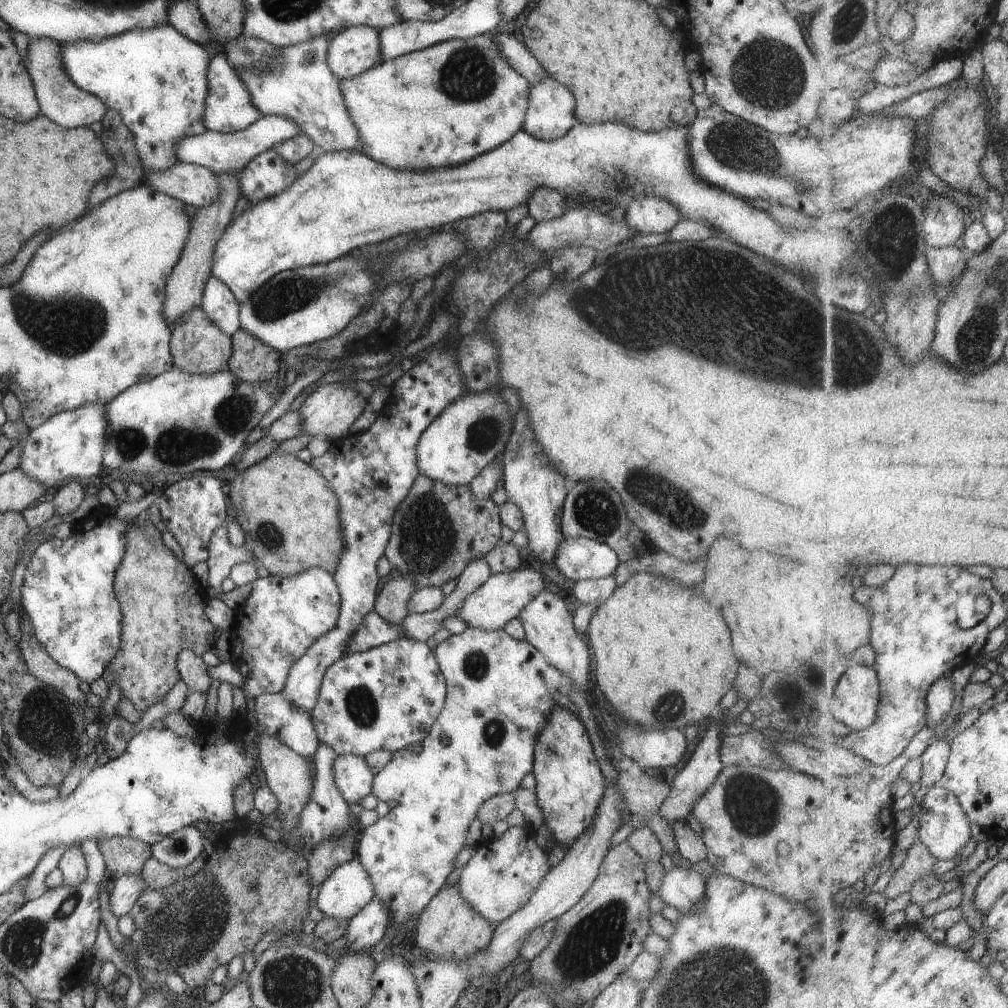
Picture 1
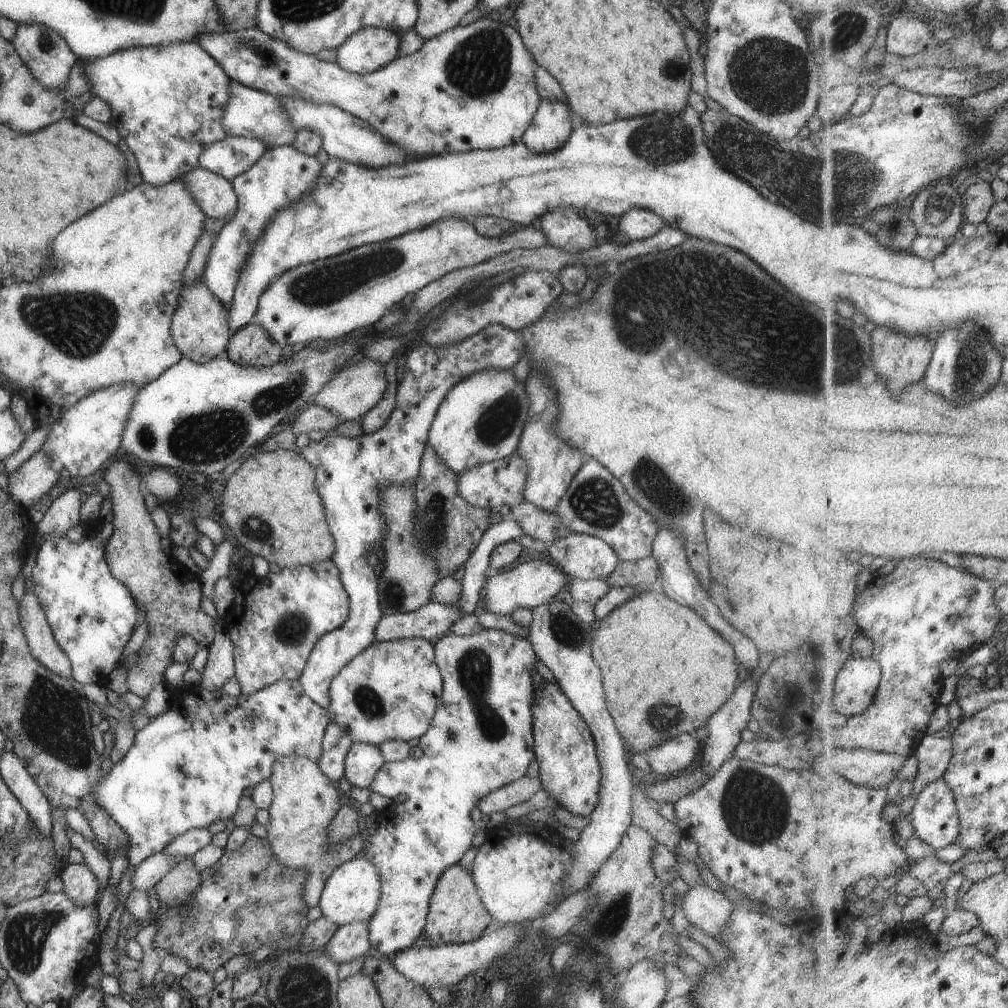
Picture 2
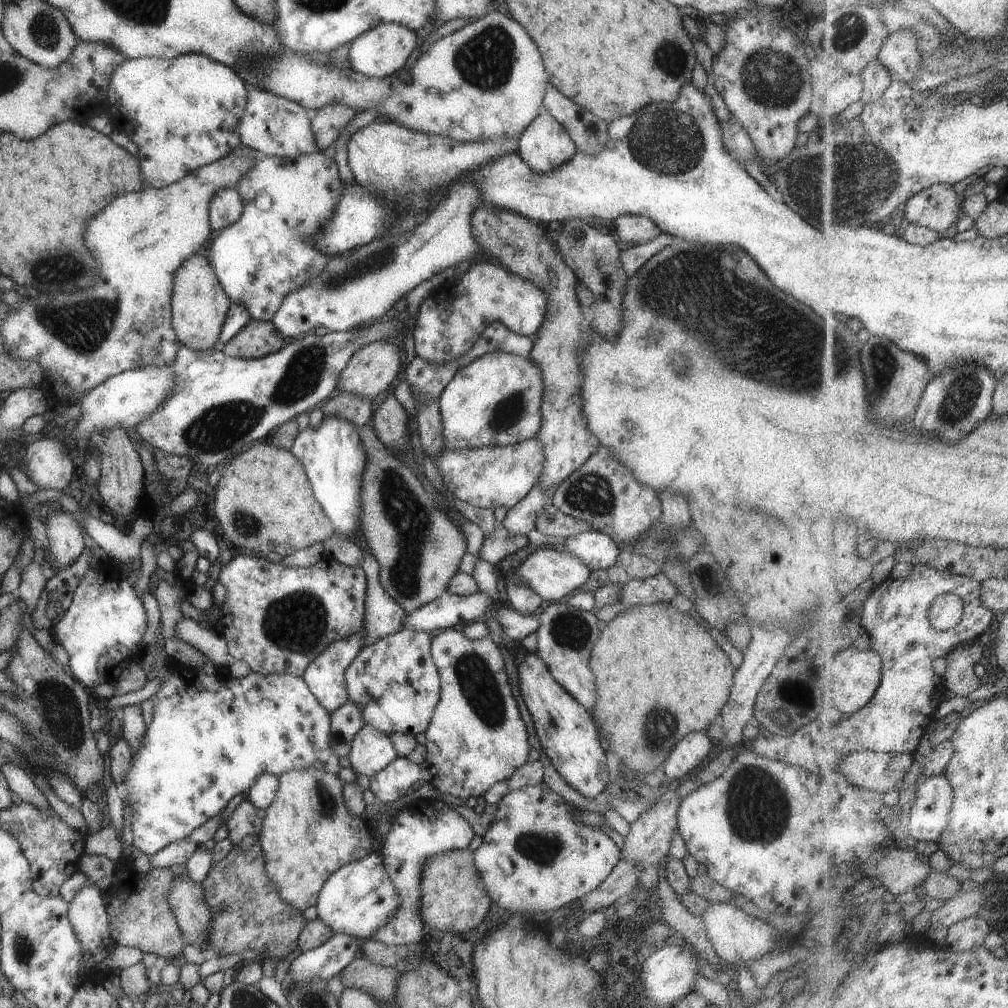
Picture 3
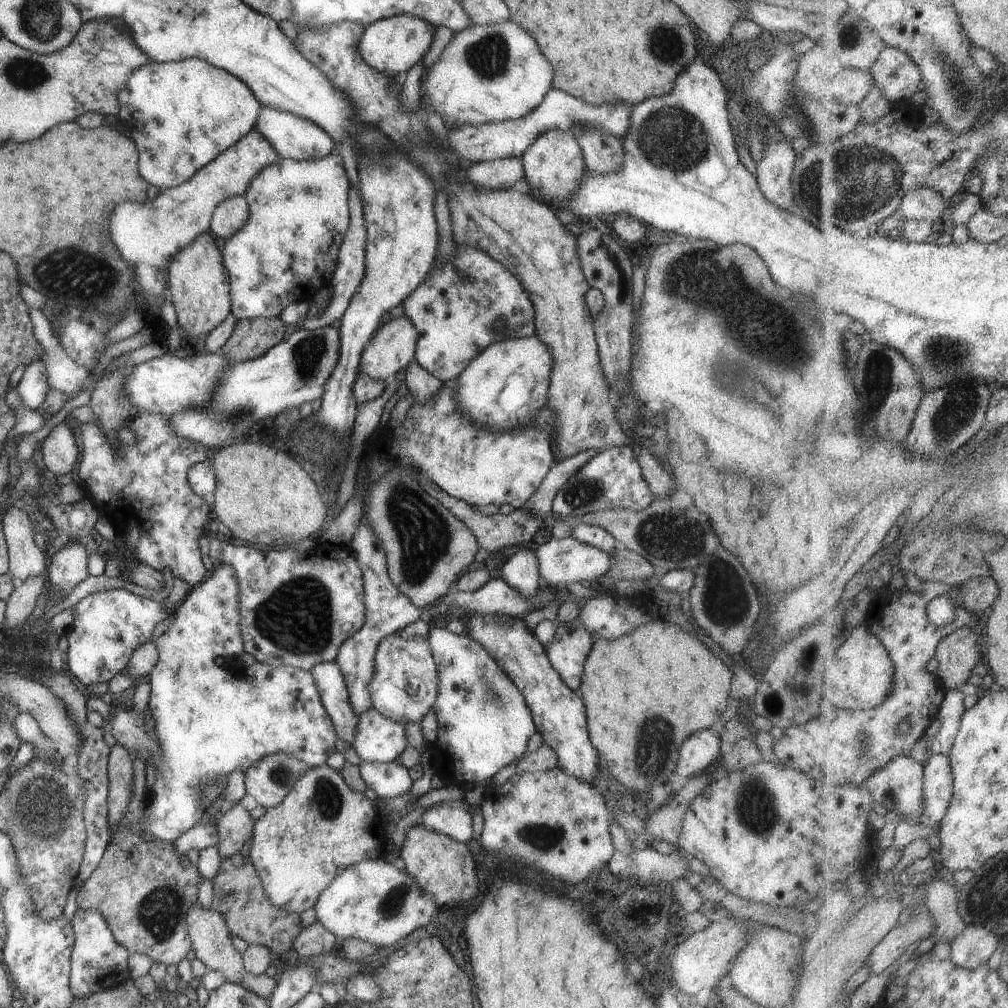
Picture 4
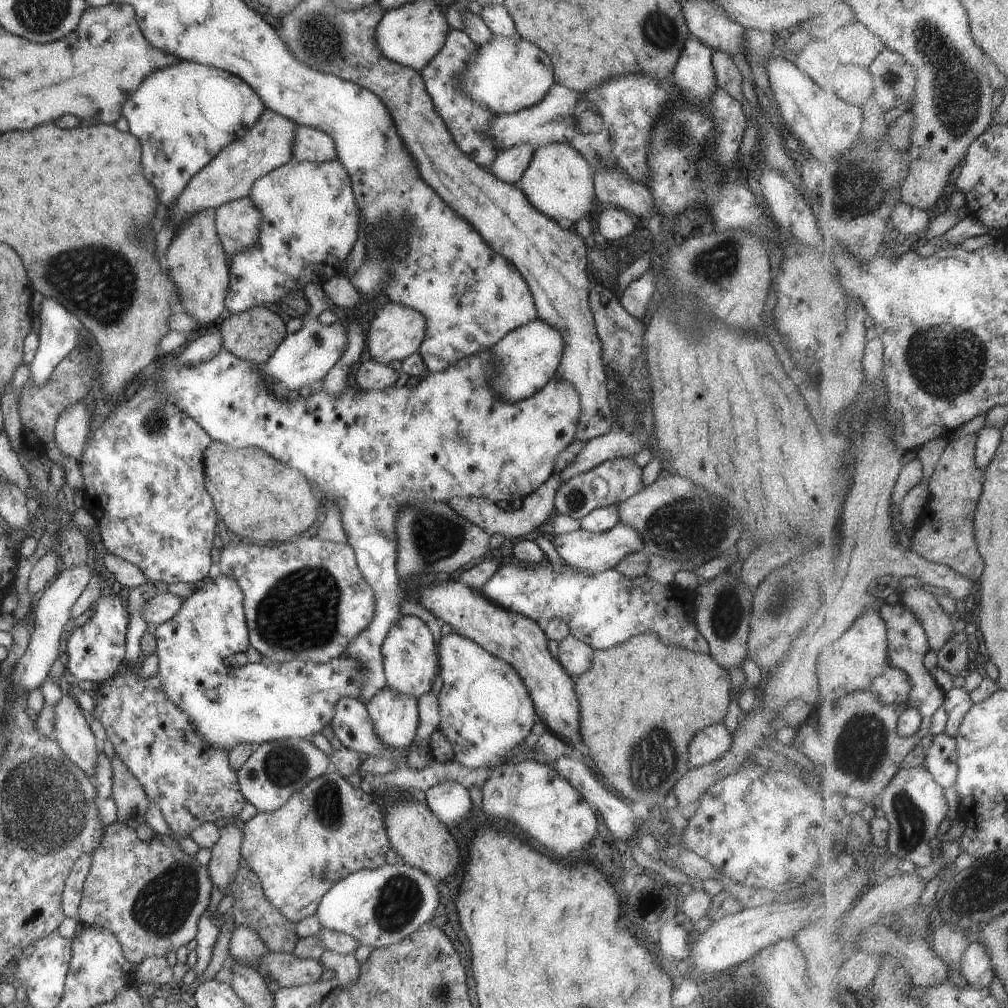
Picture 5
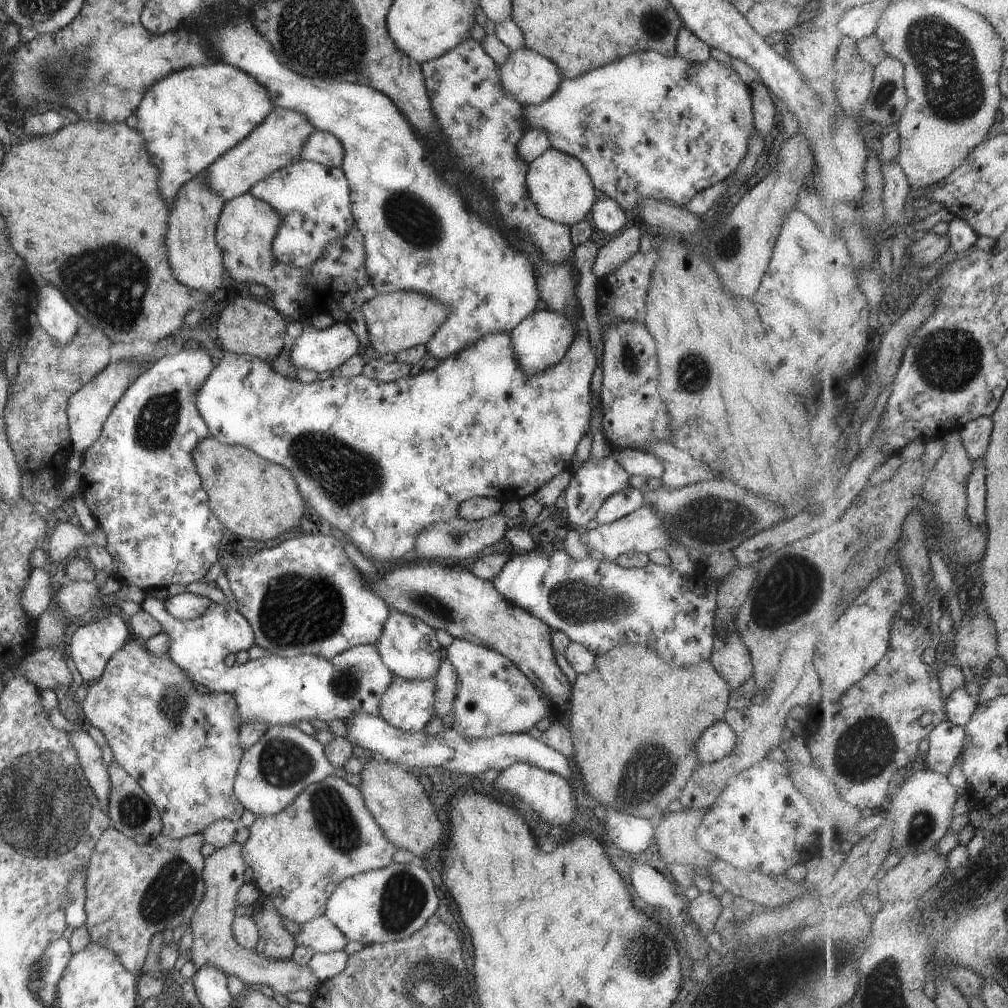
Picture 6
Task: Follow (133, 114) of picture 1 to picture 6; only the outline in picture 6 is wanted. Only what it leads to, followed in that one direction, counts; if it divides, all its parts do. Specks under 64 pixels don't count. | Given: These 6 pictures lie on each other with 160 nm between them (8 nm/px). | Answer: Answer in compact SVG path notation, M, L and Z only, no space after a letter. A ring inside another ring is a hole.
M207 63L181 69L155 81L144 93L136 110L135 130L145 141L149 160L158 168L159 194L171 203L177 189L207 168L219 155L245 138L275 107L268 90L247 74L225 63Z

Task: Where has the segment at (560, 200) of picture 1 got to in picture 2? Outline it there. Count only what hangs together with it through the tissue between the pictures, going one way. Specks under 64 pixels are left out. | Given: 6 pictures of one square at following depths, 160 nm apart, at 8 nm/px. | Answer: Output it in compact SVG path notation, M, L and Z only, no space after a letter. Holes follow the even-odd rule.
M555 207L540 216L540 230L546 244L567 252L588 251L597 245L587 222L579 218L571 207Z

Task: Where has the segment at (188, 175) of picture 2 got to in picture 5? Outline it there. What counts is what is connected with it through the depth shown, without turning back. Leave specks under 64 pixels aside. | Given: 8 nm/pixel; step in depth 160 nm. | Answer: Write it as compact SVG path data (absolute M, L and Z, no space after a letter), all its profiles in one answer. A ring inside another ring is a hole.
M248 196L218 206L214 225L226 254L233 256L256 243L261 219L259 209Z

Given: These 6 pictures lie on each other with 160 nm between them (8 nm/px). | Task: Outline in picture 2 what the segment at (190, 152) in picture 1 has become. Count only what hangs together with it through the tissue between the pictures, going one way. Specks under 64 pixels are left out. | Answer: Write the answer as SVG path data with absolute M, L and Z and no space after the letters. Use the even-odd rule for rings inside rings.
M226 134L220 141L212 142L201 151L198 166L231 181L253 165L266 148L260 139Z

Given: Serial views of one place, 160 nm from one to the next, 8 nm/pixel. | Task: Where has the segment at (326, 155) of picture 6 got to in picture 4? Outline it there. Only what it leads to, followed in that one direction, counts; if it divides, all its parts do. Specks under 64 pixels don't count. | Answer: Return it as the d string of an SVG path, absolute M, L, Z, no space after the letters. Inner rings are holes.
M260 106L253 129L270 142L270 145L281 159L317 160L328 155L335 145L331 137L314 122L266 106Z

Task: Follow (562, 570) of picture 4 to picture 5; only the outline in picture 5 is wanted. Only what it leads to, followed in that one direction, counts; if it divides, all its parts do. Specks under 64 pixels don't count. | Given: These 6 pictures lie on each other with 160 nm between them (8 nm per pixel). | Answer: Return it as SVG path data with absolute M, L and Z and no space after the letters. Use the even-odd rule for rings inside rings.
M617 521L609 530L603 532L592 533L579 528L576 531L554 535L549 539L565 565L588 574L613 569L626 554L642 550L642 540L637 531L623 521Z

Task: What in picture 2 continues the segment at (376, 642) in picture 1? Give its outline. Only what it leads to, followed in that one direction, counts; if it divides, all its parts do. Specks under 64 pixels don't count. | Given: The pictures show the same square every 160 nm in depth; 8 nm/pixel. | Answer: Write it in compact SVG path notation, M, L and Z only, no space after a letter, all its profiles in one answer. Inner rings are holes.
M429 601L404 613L382 615L374 630L375 641L421 637L425 640L441 637L463 614L456 604Z

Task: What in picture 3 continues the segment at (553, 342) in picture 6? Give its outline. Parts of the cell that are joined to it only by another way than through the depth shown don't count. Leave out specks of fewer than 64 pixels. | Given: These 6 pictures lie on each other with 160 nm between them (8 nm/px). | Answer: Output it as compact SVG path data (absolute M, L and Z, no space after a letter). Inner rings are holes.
M491 351L474 358L456 370L437 398L445 449L472 449L485 445L512 445L535 437L541 424L543 381L537 365L525 358L503 351Z

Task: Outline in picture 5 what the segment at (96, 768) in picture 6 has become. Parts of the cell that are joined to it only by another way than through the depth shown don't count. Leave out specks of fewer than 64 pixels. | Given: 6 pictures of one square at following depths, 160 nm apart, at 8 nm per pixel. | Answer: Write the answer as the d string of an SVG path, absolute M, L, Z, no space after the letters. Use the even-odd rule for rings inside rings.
M64 695L53 710L53 739L70 762L91 778L100 744L93 737L82 710L73 698Z

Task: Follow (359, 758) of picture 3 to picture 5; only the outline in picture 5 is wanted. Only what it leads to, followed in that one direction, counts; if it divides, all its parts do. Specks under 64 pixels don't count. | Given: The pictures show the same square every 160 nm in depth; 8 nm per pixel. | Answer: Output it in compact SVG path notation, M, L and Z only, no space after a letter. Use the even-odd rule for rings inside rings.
M383 685L365 705L378 741L388 749L405 749L418 725L417 699L394 693Z

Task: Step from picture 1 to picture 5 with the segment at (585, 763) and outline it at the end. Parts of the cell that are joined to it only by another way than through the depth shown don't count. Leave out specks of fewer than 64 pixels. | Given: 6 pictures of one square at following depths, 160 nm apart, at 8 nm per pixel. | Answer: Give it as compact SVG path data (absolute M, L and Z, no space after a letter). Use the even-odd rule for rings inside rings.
M459 579L423 585L418 588L416 595L418 603L435 618L440 618L443 623L449 624L455 633L474 640L482 649L505 661L517 671L531 697L537 720L540 720L549 732L563 739L568 745L580 741L580 714L574 682L557 658L549 652L548 638L542 630L541 623L502 609Z

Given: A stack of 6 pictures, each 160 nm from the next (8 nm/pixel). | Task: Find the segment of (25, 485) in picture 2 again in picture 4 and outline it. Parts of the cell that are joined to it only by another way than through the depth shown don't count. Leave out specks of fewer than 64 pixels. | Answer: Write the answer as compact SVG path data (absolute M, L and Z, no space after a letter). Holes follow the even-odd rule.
M64 421L53 427L46 438L40 442L40 450L45 468L55 476L73 470L77 447L71 428Z

